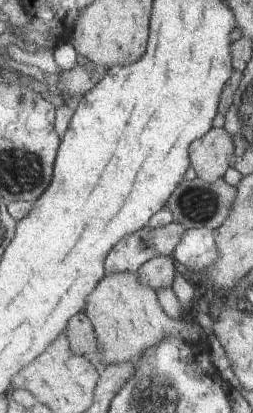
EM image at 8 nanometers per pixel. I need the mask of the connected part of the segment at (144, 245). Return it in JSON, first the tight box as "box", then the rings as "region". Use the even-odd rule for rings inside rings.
{"box":[106,225,156,273],"region":[[[147,225],[121,239],[107,256],[106,273],[138,272],[151,258],[155,258],[156,245],[152,231]]]}

